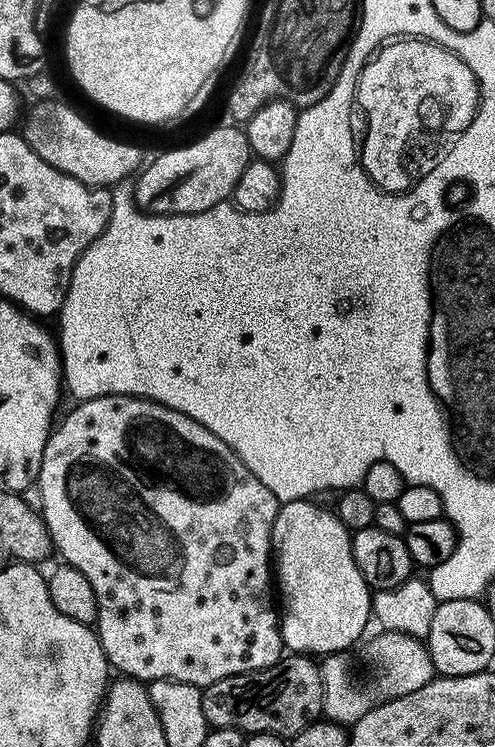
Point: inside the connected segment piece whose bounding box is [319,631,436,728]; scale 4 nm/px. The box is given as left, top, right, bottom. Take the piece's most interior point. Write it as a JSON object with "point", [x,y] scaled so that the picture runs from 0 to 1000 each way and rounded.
{"point":[818,890]}

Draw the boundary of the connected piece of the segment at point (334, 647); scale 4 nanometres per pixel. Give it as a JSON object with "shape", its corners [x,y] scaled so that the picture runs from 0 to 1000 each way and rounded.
{"shape":[[[574,672],[564,676],[558,696],[549,701],[549,736],[568,750],[566,776],[574,780],[574,814],[582,818],[572,821],[566,831],[566,851],[576,869],[590,876],[628,876],[638,881],[695,876],[733,849],[743,830],[747,833],[754,829],[754,794],[743,775],[711,744],[705,708],[679,692],[677,684],[648,683],[628,672]]]}

